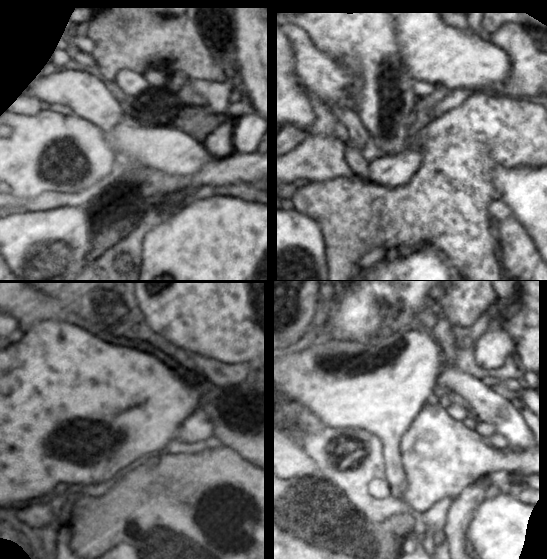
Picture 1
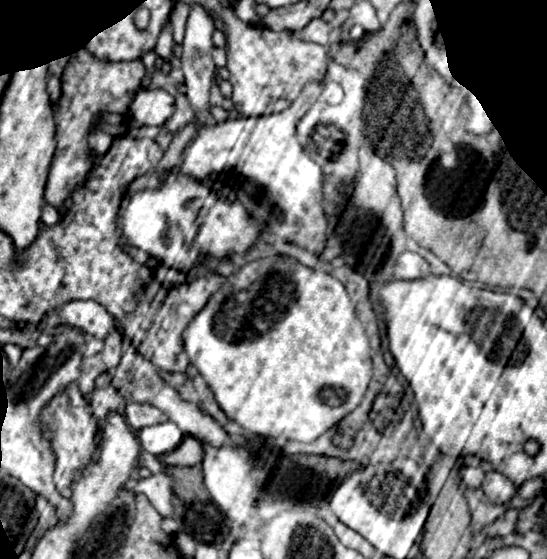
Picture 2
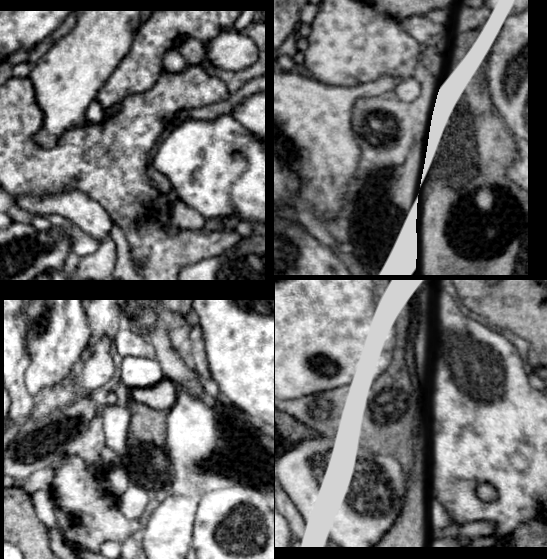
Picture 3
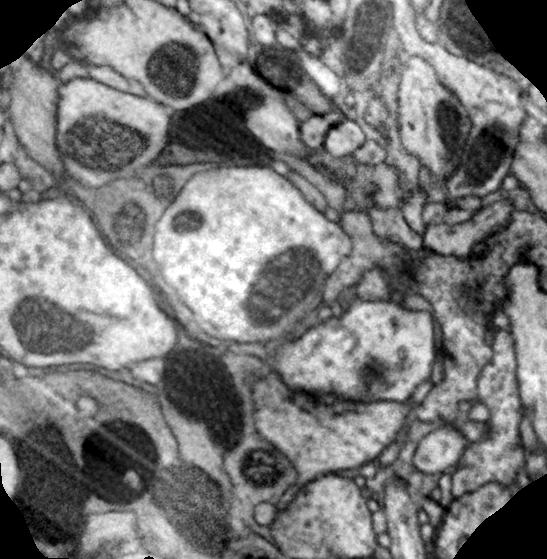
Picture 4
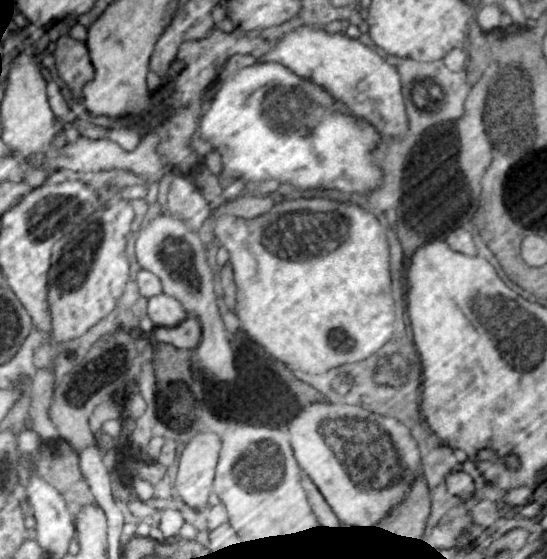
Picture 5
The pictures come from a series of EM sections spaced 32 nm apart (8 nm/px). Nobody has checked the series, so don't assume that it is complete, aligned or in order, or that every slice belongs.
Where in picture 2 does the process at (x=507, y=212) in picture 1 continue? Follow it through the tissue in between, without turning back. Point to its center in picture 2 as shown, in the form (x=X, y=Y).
(x=50, y=215)

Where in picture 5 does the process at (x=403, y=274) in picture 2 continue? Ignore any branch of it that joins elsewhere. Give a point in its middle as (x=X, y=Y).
(x=461, y=241)

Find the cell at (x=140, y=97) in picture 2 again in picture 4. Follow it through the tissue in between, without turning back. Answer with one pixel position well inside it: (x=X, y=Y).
(x=442, y=448)

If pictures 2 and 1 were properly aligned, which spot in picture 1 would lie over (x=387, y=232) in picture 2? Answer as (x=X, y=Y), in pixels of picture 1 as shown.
(x=239, y=433)

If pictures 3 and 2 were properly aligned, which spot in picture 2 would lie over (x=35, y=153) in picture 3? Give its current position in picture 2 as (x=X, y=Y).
(x=18, y=277)

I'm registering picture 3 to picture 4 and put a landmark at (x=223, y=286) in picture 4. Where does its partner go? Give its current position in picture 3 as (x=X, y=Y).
(x=326, y=290)

